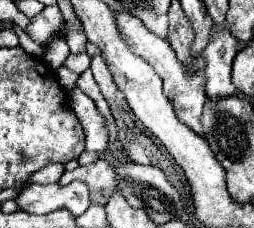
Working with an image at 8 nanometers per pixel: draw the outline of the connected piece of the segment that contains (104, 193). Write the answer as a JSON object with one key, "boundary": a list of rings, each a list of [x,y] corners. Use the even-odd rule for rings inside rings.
{"boundary":[[[97,160],[87,166],[77,166],[73,172],[65,172],[59,184],[65,186],[75,180],[85,182],[89,186],[89,196],[93,204],[105,206],[107,200],[115,194],[115,172],[107,160]]]}

